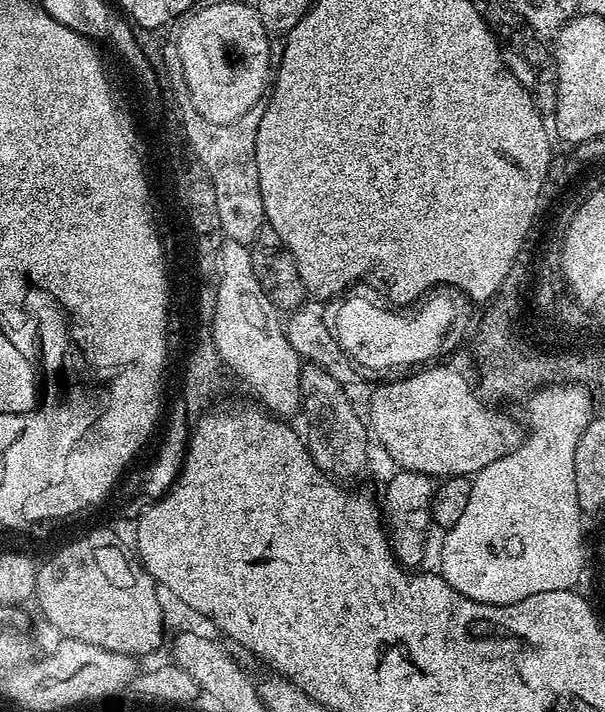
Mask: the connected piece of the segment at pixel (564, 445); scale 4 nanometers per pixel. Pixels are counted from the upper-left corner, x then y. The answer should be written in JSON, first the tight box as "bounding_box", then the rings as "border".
{"bounding_box":[439,389,588,604],"border":[[[564,389],[563,391],[544,392],[544,395],[536,397],[532,401],[532,439],[527,447],[519,448],[519,451],[506,453],[504,457],[498,458],[480,472],[476,473],[472,480],[470,490],[470,502],[466,502],[466,511],[462,513],[462,518],[454,522],[454,526],[443,533],[444,545],[440,548],[440,568],[439,575],[444,577],[444,581],[449,584],[458,594],[470,598],[474,602],[483,604],[516,604],[522,598],[530,598],[530,594],[546,594],[546,590],[566,590],[575,589],[576,583],[580,580],[580,571],[584,572],[586,565],[581,561],[580,542],[586,536],[586,530],[580,525],[582,511],[580,509],[581,497],[576,494],[578,486],[573,481],[573,444],[576,442],[577,432],[580,432],[584,422],[588,419],[588,397],[579,389]]]}

